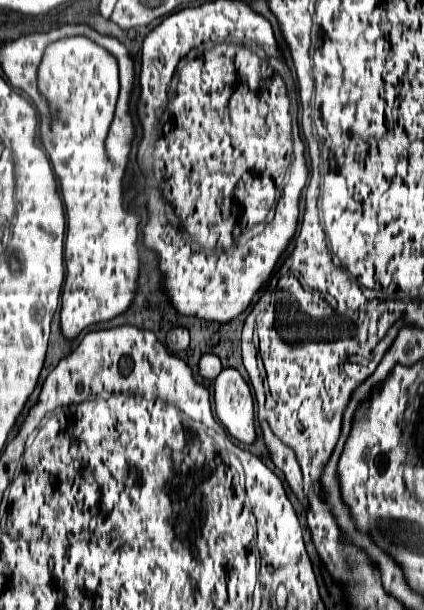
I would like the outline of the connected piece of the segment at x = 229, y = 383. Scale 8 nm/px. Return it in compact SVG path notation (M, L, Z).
M233 367L223 369L213 381L215 413L227 433L243 443L255 439L255 411L251 389Z

